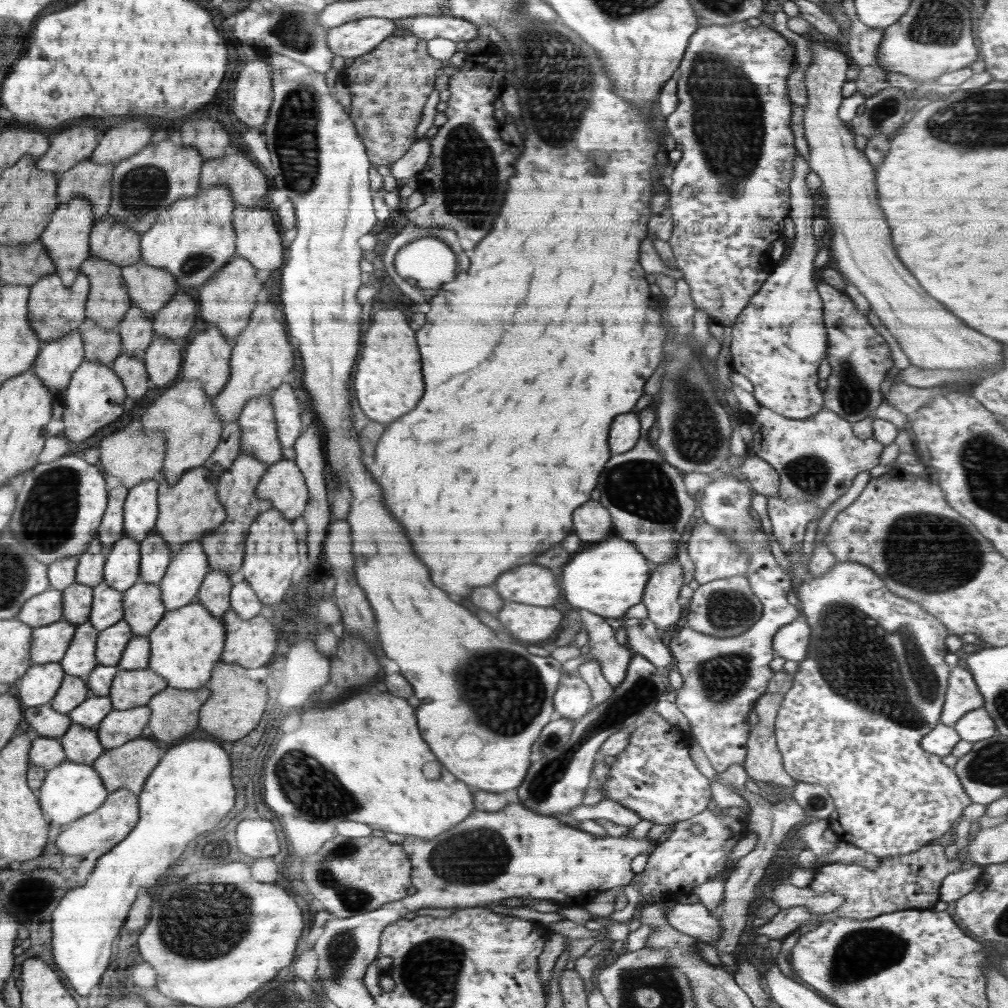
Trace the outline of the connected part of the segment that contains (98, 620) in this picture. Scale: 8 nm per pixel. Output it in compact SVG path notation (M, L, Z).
M104 581L98 583L94 589L96 594L93 595L93 609L89 623L101 633L112 624L125 619L125 593L110 587Z

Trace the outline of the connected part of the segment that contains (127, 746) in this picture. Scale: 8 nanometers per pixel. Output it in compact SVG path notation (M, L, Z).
M145 733L122 744L118 749L106 751L99 759L94 760L92 765L98 772L102 772L102 776L106 776L106 788L110 788L110 793L121 790L121 788L130 789L130 792L133 793L140 793L168 748L170 748L170 744L158 742L154 738L149 739L148 734Z

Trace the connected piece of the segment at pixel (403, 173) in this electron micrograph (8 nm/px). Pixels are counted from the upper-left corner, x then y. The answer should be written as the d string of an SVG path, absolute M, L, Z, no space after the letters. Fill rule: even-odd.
M424 136L417 140L410 149L389 168L392 170L389 183L400 185L407 181L411 176L421 172L428 163L431 156L431 139Z

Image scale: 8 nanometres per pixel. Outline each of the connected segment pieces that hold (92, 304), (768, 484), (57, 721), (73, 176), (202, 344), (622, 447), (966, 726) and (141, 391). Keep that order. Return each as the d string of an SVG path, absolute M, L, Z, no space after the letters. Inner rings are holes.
M89 256L80 268L92 282L85 312L91 324L105 329L116 329L130 310L130 295L120 266L112 261Z
M752 454L740 465L740 477L751 484L751 488L766 497L778 495L779 474L766 461Z
M50 703L40 707L28 707L25 710L25 727L34 731L40 737L50 737L58 739L72 724L68 713L60 713L52 707Z
M90 158L82 160L74 168L62 174L58 187L58 201L68 202L72 198L86 198L93 202L96 221L108 213L112 203L112 174L114 164L95 164Z
M210 325L200 331L186 347L180 378L202 381L206 396L212 400L230 378L230 358L235 341L226 339L220 327Z
M635 412L616 416L614 424L610 428L610 440L608 440L610 454L616 456L634 448L640 440L640 434L642 434L640 430L642 430L642 426L638 414Z
M984 707L967 712L954 725L959 738L973 744L994 736L996 725Z
M120 353L116 360L110 365L118 377L122 379L122 385L126 389L126 412L134 406L136 400L140 400L146 394L146 382L150 382L148 369L144 357Z

